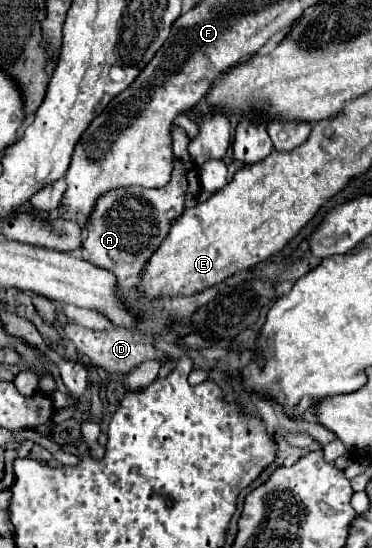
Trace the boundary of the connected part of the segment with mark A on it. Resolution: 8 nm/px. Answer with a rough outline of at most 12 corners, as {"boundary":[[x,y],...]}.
{"boundary":[[173,127],[173,175],[161,189],[103,195],[81,259],[141,273],[185,201],[201,191],[187,133]]}

